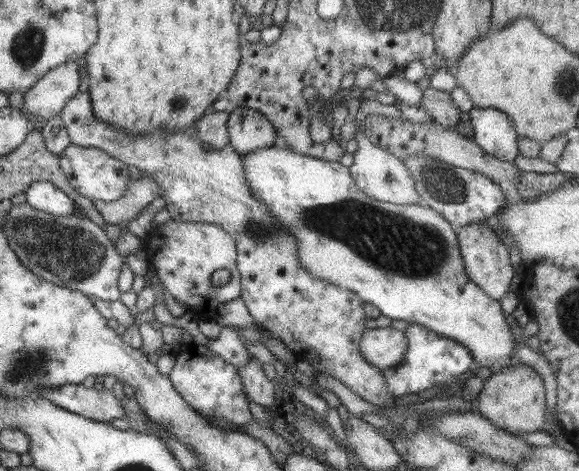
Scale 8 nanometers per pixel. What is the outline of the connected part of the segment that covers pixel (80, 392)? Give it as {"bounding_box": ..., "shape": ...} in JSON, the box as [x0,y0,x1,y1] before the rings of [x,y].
{"bounding_box":[40,384,124,423],"shape":[[[67,384],[57,389],[42,389],[40,398],[51,402],[71,414],[95,422],[107,423],[114,418],[124,418],[121,404],[106,390],[94,390],[81,384]]]}

